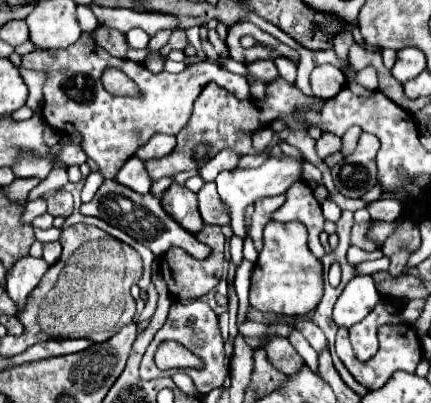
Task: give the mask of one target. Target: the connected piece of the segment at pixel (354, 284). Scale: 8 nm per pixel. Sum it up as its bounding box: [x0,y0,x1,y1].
[333,276,395,328]

